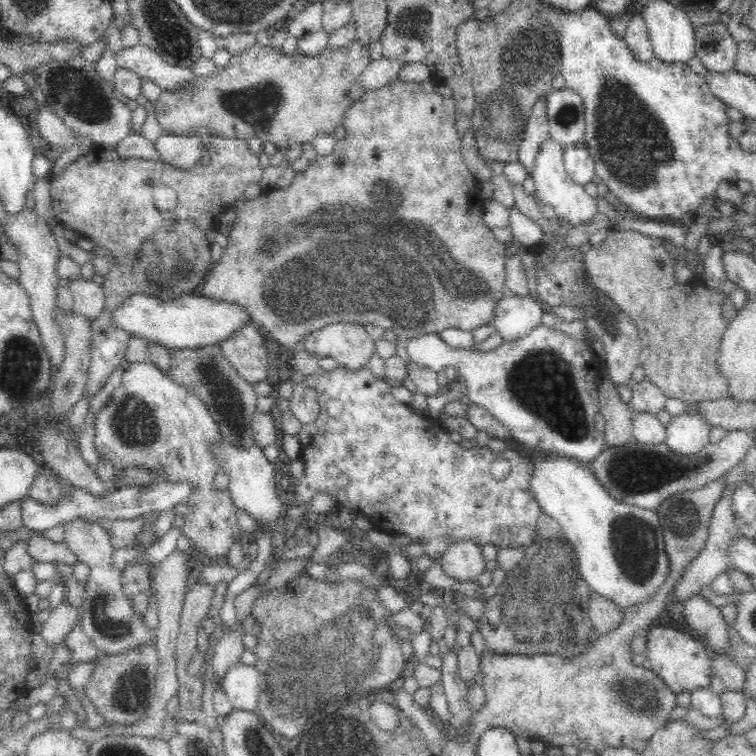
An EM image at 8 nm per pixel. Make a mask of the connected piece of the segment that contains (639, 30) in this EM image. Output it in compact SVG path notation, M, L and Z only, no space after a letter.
M634 15L627 21L621 39L639 63L648 63L654 59L649 29L642 15Z

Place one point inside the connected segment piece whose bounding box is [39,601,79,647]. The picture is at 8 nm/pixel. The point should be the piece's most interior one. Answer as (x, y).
(62, 619)

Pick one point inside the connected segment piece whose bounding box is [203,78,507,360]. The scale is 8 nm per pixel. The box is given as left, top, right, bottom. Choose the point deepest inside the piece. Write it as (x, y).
(415, 258)

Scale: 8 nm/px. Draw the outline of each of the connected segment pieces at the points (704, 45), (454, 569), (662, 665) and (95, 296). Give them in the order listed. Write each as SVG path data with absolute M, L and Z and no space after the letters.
M709 23L695 28L695 56L716 75L732 72L738 44L722 23Z
M468 540L450 546L439 560L441 569L448 578L458 582L476 582L479 574L485 571L485 561L481 548Z
M656 623L648 631L645 650L650 661L650 668L676 696L683 692L691 693L710 687L711 678L714 676L712 653L702 641Z
M83 277L69 283L75 312L85 319L93 321L105 307L103 287Z

